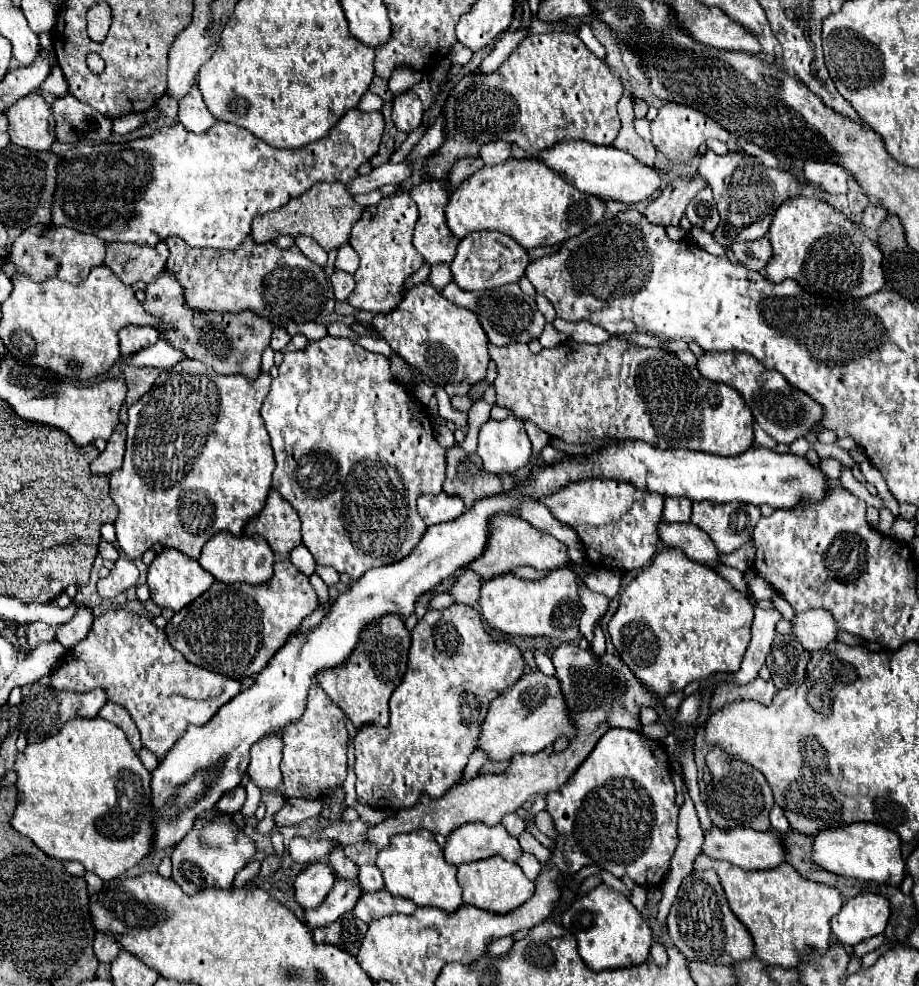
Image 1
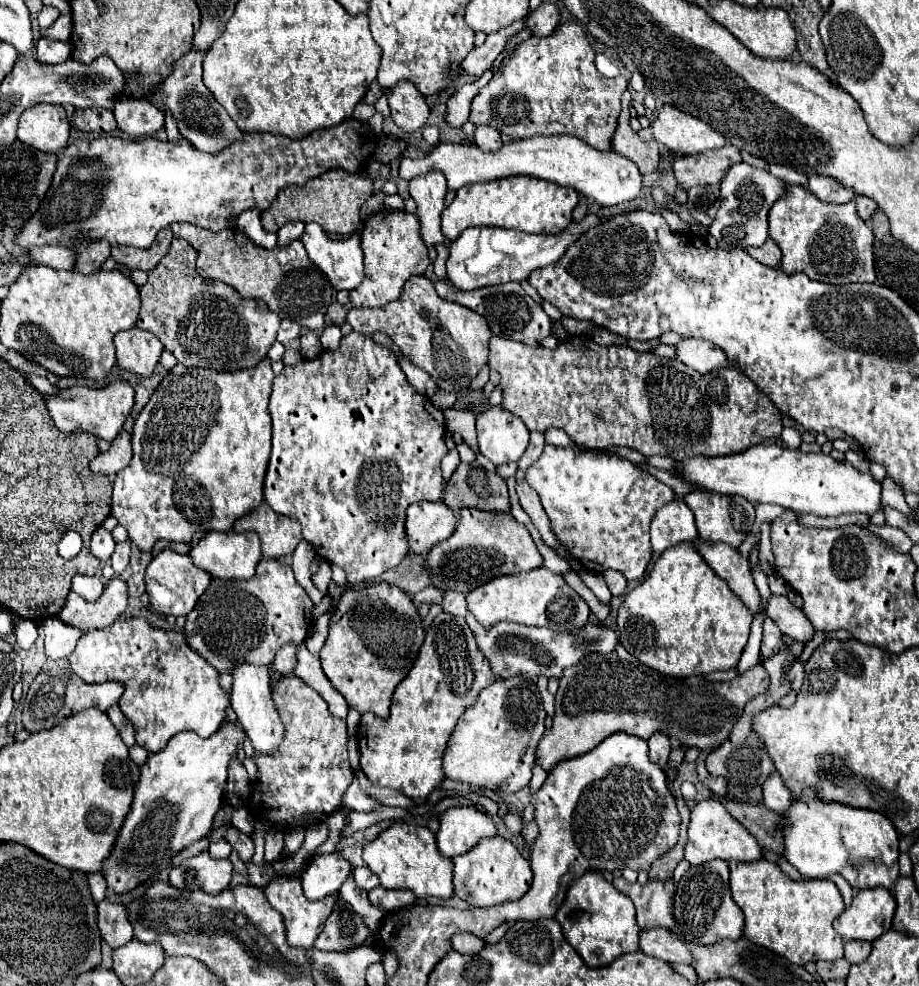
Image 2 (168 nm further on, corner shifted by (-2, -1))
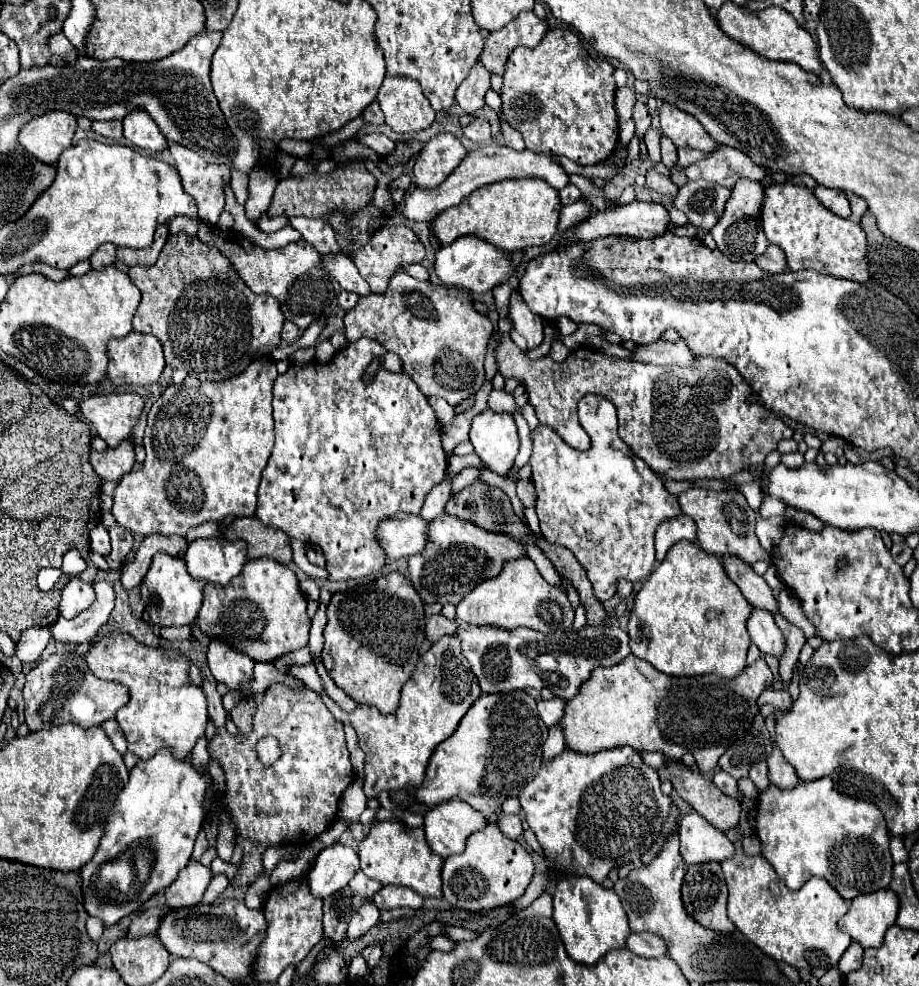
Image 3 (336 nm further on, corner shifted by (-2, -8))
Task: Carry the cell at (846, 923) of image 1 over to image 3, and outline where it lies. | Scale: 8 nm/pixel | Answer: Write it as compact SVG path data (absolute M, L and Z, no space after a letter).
M877 890L861 894L851 900L849 912L839 920L843 932L861 942L863 948L877 948L889 926L895 924L899 912L899 898L893 890Z

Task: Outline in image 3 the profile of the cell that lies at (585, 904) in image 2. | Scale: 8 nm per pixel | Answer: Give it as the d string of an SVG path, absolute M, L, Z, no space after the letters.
M571 874L571 876L563 876L557 882L555 892L553 892L553 920L555 920L557 928L559 928L559 934L563 938L563 944L567 948L567 952L571 954L571 958L575 962L581 962L581 964L595 964L609 950L623 948L625 938L631 934L627 914L625 914L625 910L621 906L621 900L613 892L613 888L603 888L601 884L597 884L589 876L573 876Z

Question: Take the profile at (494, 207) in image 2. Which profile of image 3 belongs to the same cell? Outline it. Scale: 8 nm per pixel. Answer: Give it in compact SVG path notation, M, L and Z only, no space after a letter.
M509 178L473 190L459 206L443 210L431 224L439 244L449 244L459 236L473 234L499 250L515 252L529 246L545 246L557 232L561 202L555 188L541 178Z

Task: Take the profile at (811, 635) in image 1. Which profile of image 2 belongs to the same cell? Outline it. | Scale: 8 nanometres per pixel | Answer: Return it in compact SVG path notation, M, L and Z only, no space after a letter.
M771 597L767 605L767 615L785 635L803 645L807 645L815 635L815 627L811 625L809 617L803 613L803 609L791 605L787 597Z

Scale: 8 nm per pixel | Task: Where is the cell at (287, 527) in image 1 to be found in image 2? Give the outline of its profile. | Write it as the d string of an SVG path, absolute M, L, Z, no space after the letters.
M265 501L255 511L237 519L237 523L233 525L233 531L259 533L263 557L271 557L271 559L291 555L297 543L303 539L301 525L297 523L297 519L291 519L287 515L277 515L273 509L269 509Z

